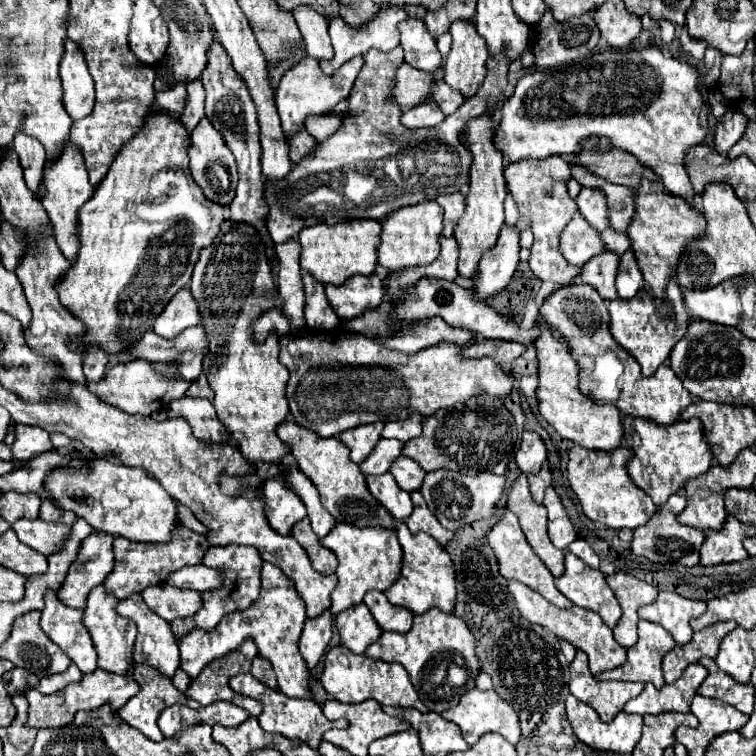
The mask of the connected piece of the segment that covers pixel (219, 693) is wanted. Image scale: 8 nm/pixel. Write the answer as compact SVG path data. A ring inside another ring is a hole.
M248 638L236 650L226 654L224 658L210 662L200 672L200 676L190 682L190 688L186 690L188 698L200 702L202 706L208 706L208 704L218 702L218 700L234 702L236 706L248 710L252 716L258 716L262 712L260 702L256 702L254 698L240 696L240 694L232 694L232 688L228 686L228 680L232 676L250 672L250 666L252 666L252 660L256 658L256 654L258 654L258 648Z

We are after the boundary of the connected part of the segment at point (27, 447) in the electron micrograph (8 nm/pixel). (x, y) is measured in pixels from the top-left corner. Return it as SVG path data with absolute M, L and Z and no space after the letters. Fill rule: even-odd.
M16 424L16 442L12 446L12 454L16 461L26 462L40 452L52 450L52 442L48 432L36 426L20 426ZM18 450L18 456L16 456Z

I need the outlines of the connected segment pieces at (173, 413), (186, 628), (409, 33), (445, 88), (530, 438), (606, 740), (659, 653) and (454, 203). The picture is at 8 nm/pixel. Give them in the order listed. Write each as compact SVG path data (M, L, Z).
M184 396L172 400L166 406L168 418L184 418L196 438L206 442L222 442L226 438L226 428L220 424L216 410L208 398L192 398Z
M242 544L214 546L204 556L204 564L206 566L216 566L216 568L224 570L224 586L220 590L202 592L204 606L194 616L178 618L178 620L170 622L172 624L172 632L176 634L176 638L184 636L184 632L190 632L192 628L202 628L202 630L216 628L216 624L226 614L230 614L234 610L240 610L240 608L248 608L252 602L256 602L256 598L260 594L260 566L262 566L262 558L258 556L258 550L254 546L242 546Z
M408 18L404 22L400 22L400 46L404 48L404 62L418 68L418 70L436 70L442 66L442 54L438 52L436 48L436 40L428 34L426 26L422 20L416 20L416 18Z
M440 80L440 82L434 82L434 86L432 86L432 90L430 90L430 98L438 102L438 106L440 106L440 110L442 110L444 114L456 112L456 110L462 106L462 102L464 102L462 92L450 88L450 86L444 84L442 80Z
M526 430L522 434L522 442L520 442L520 448L516 452L516 462L518 462L520 470L526 474L538 472L542 468L546 456L548 456L548 450L546 450L542 438L536 432Z
M572 694L566 700L566 714L574 734L594 750L630 754L640 740L642 716L620 712L612 722L600 722L598 714Z
M648 620L638 624L638 642L628 648L628 660L616 670L598 674L598 680L630 680L652 682L656 688L664 686L662 658L676 646L674 638L660 626Z
M450 194L450 196L438 196L436 202L444 210L444 230L442 230L442 236L452 236L458 220L462 218L462 214L466 210L466 200L464 200L462 194Z

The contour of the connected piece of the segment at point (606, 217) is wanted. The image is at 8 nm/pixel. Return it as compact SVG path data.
M582 188L580 196L576 198L578 210L584 214L584 218L596 228L606 230L610 226L610 214L608 214L608 200L604 196L604 190L596 188Z

